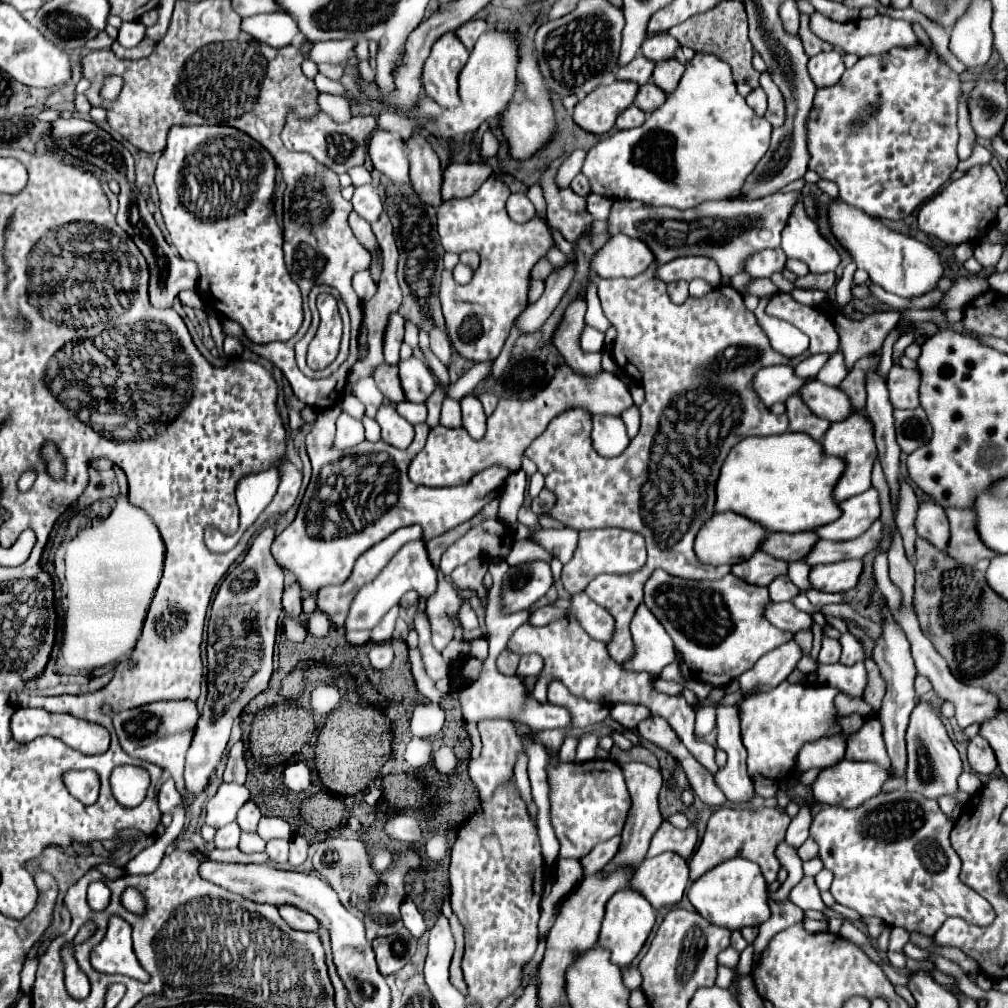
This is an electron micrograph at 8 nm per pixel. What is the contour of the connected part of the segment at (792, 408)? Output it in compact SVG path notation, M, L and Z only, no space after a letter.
M792 395L788 401L786 401L786 413L788 413L788 419L790 419L790 431L802 431L802 433L808 433L812 435L814 439L822 439L824 433L828 431L830 427L830 421L828 419L820 419L816 417L800 399L798 395Z

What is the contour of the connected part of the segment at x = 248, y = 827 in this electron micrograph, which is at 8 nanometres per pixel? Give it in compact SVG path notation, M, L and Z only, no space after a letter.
M250 799L250 803L246 803L246 805L238 811L238 819L236 819L236 823L240 825L242 831L246 831L246 833L254 833L256 827L258 827L260 817L262 817L260 809L258 809L256 803Z

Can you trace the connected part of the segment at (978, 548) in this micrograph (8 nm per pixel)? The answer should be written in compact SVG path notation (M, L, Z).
M946 507L944 511L950 521L948 553L954 555L958 563L976 565L980 559L992 559L996 555L982 543L976 529L976 513L972 509Z

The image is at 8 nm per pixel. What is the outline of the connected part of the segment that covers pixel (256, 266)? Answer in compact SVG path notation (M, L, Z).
M176 125L168 131L168 145L158 161L156 183L160 193L160 211L172 241L176 241L180 257L198 263L200 299L204 303L212 303L214 311L222 313L224 317L242 323L246 335L250 335L250 341L254 343L270 343L294 337L304 321L302 295L284 265L282 229L276 221L272 203L276 187L276 163L272 155L250 135L234 127Z

